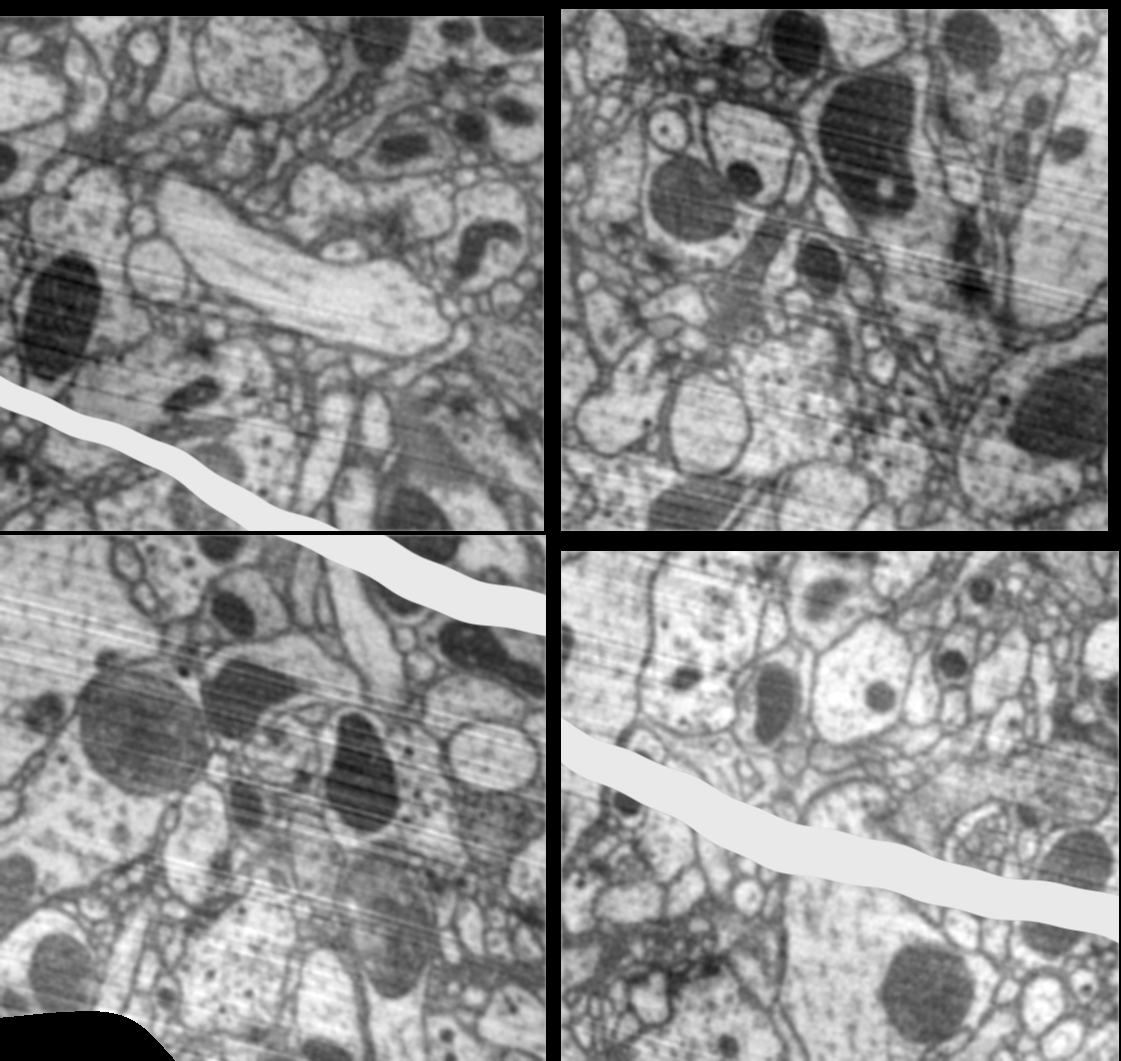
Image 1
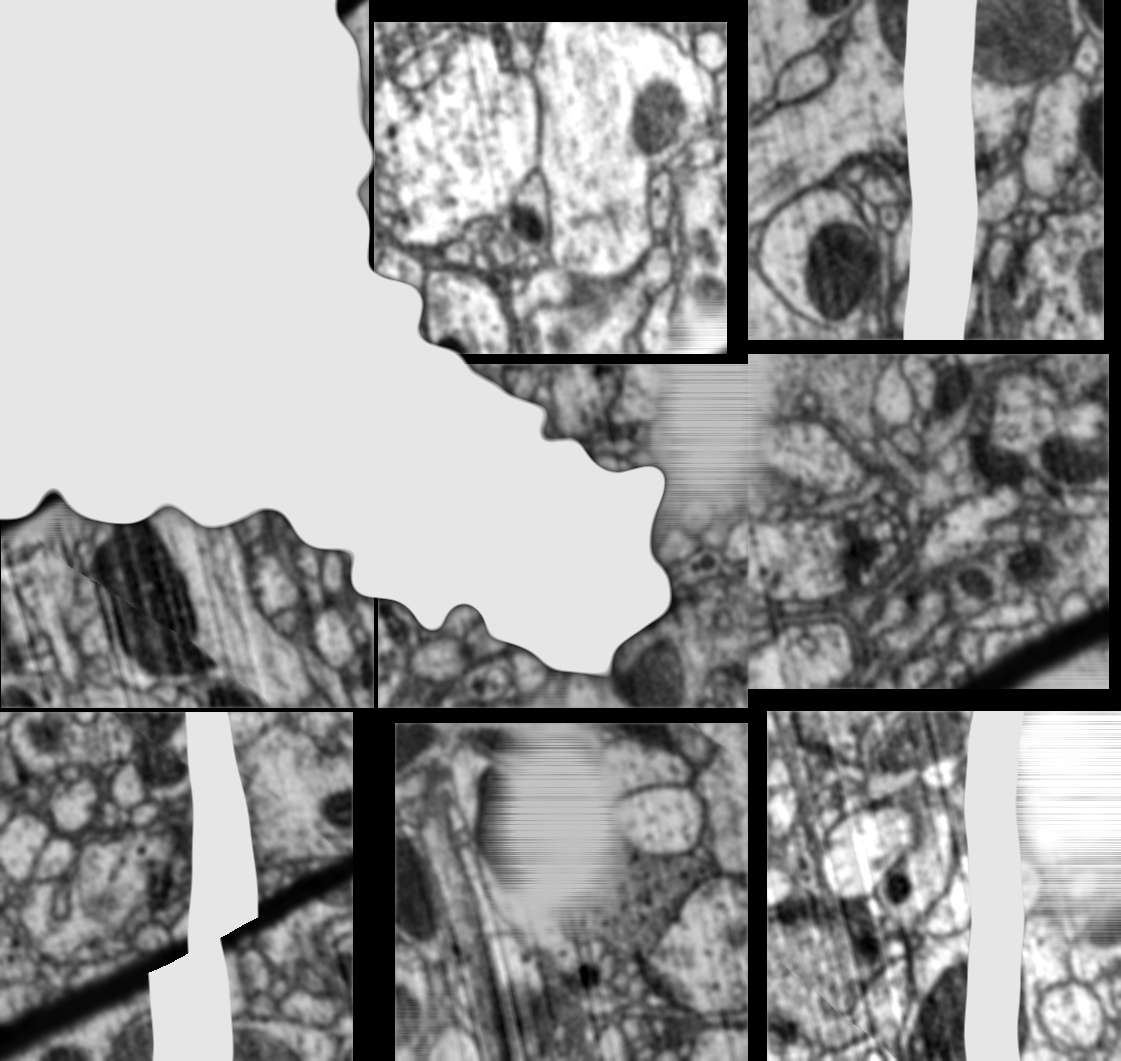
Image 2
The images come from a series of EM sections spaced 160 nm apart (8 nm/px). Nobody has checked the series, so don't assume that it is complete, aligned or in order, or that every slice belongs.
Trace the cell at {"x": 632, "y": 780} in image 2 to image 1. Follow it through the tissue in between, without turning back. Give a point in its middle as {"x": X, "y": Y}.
{"x": 457, "y": 700}

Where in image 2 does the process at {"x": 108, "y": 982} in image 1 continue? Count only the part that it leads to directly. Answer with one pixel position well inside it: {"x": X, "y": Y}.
{"x": 998, "y": 203}

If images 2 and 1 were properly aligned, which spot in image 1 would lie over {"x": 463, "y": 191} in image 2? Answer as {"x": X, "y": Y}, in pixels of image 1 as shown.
{"x": 727, "y": 28}

